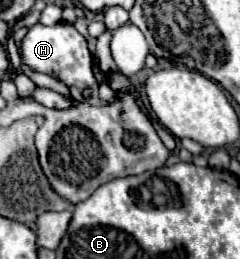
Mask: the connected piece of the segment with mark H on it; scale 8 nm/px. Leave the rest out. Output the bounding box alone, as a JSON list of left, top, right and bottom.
[20,21,98,91]

